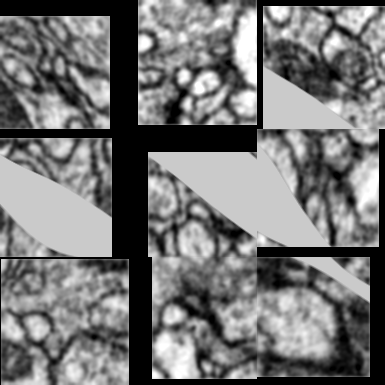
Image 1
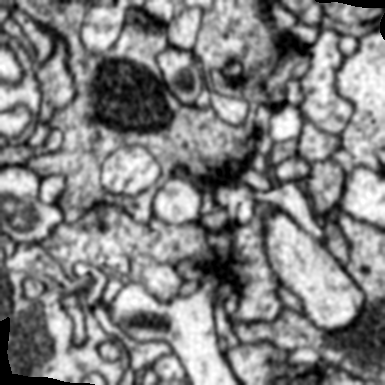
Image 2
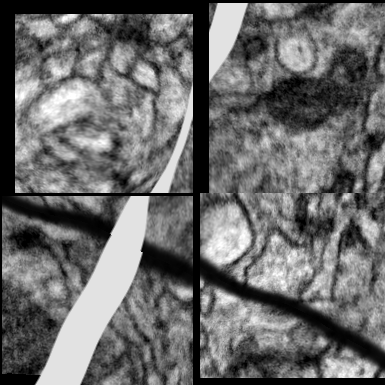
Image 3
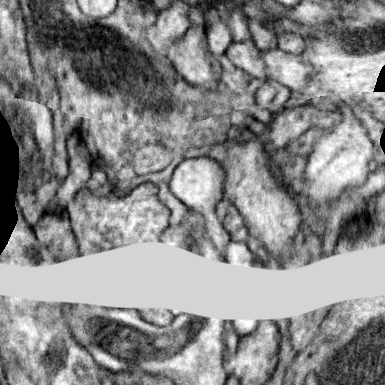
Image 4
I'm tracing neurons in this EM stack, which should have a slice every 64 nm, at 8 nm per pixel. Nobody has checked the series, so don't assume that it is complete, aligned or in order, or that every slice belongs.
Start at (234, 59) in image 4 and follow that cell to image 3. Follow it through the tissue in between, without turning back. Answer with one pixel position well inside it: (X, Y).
(119, 86)

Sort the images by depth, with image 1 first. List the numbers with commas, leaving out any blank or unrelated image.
1, 2, 4, 3

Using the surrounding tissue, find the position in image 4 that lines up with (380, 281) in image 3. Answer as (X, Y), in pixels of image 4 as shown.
(31, 250)

